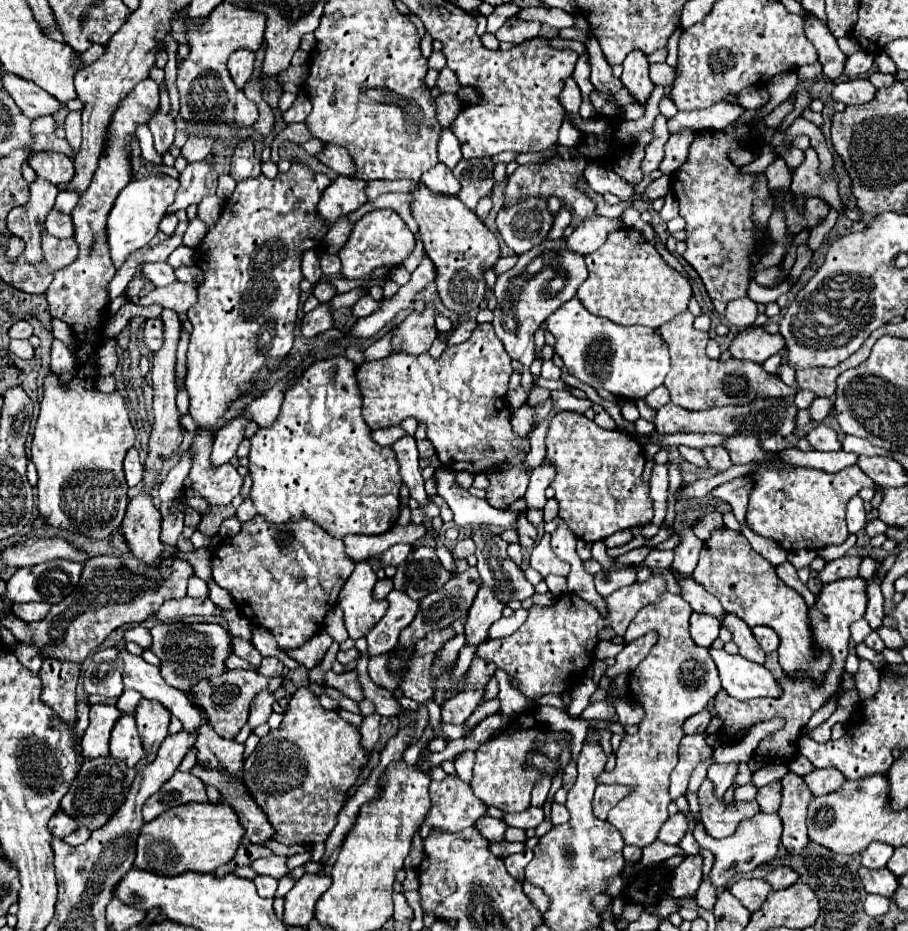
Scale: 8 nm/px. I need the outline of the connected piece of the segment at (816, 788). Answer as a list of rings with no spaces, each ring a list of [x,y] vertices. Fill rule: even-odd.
[[[816,769],[804,775],[804,781],[814,795],[826,795],[842,787],[842,781],[846,781],[846,777],[838,769]]]

